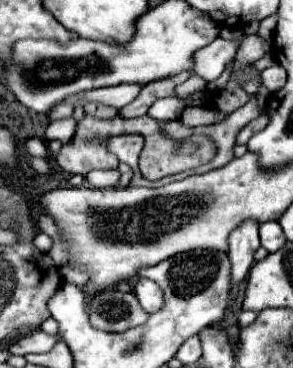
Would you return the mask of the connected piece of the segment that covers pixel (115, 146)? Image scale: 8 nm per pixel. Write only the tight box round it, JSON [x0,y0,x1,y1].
[105,134,187,186]

